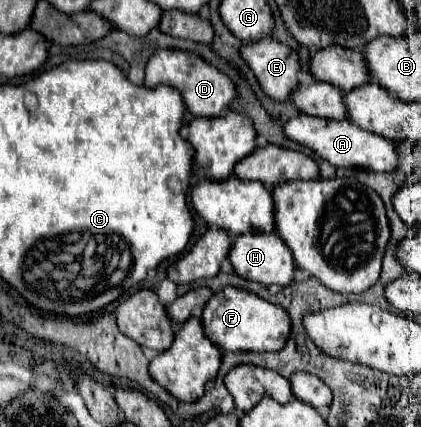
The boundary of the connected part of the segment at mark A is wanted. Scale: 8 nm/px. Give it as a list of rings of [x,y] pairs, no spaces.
[[[298,115],[284,123],[284,135],[314,151],[318,157],[326,159],[334,167],[356,167],[376,173],[390,173],[398,167],[398,151],[396,145],[388,139],[380,139],[380,135],[368,135],[368,131],[360,131],[354,123],[344,121],[328,121],[328,119],[312,119],[308,115]]]

